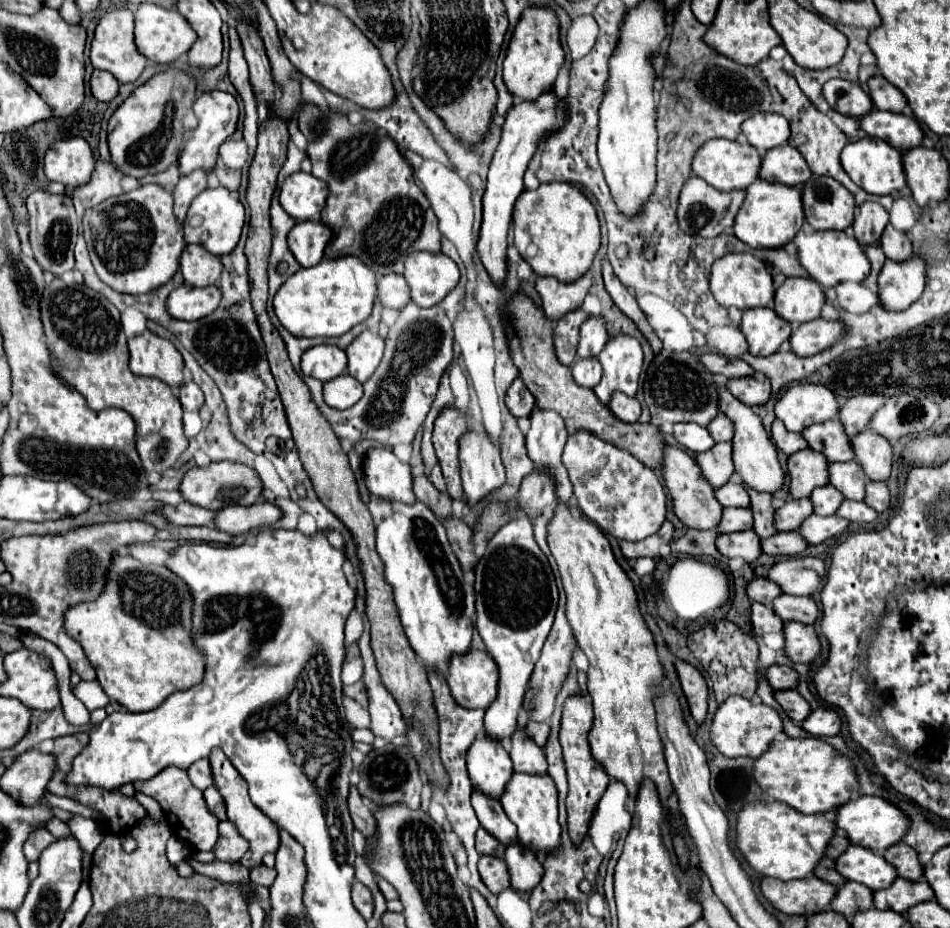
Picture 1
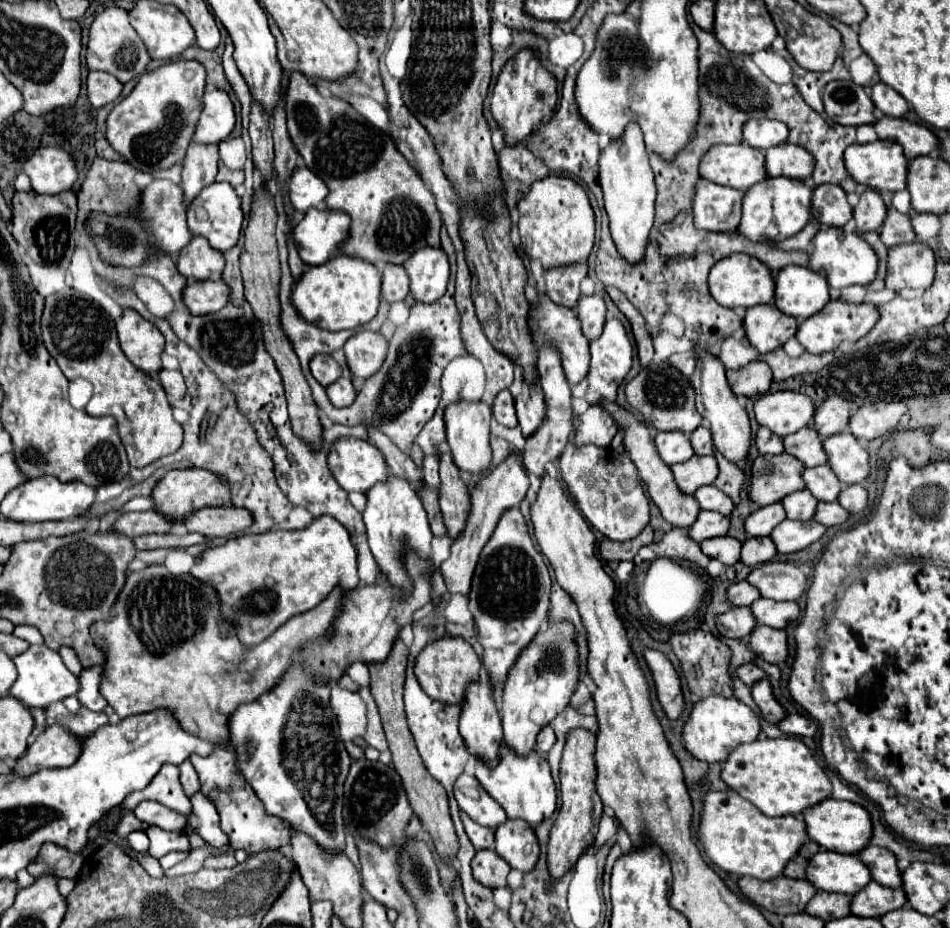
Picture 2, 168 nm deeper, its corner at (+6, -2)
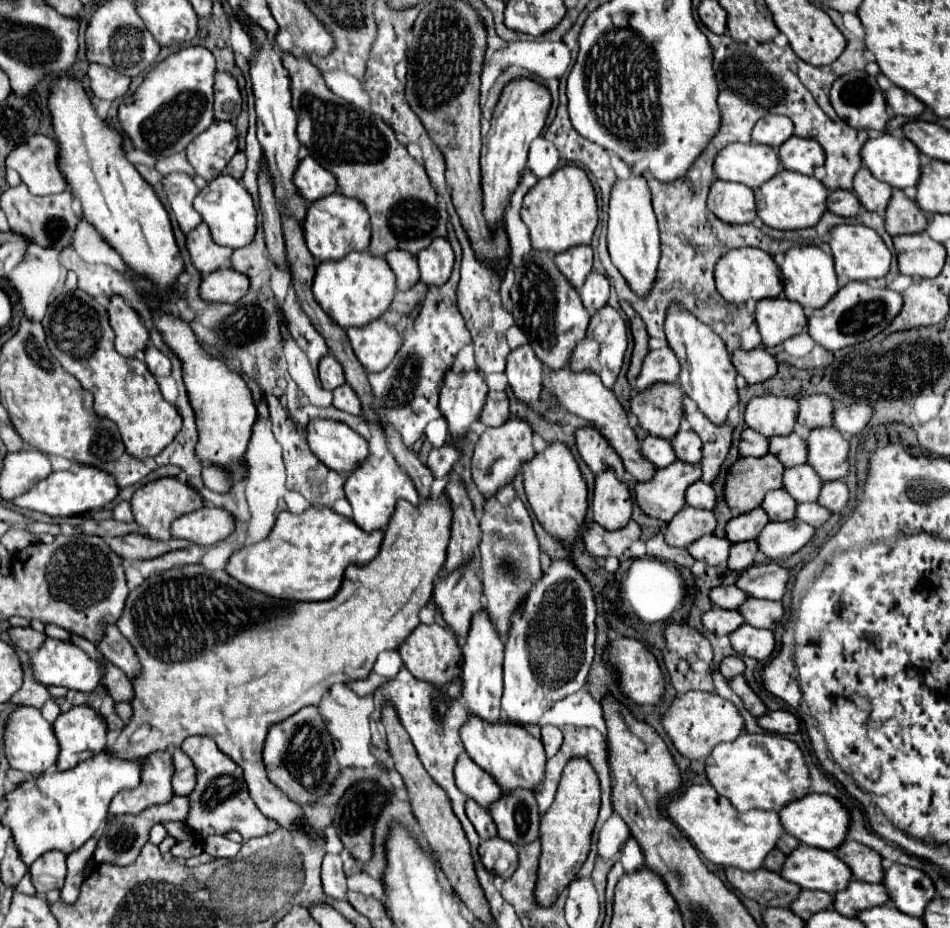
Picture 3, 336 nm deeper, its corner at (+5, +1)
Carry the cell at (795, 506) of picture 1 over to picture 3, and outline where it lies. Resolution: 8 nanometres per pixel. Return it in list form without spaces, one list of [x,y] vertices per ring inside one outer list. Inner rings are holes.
[[[755,508],[751,512],[747,512],[747,514],[741,514],[741,516],[731,518],[727,522],[727,528],[725,528],[725,538],[731,544],[755,540],[755,536],[759,536],[759,532],[763,530],[763,526],[767,522],[769,522],[769,518],[763,512],[763,508]]]

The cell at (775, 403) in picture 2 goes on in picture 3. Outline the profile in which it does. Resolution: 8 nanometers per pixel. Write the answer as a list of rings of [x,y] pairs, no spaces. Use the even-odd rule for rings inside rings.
[[[785,396],[751,398],[745,408],[745,424],[765,438],[787,436],[793,432],[797,418],[797,402]]]

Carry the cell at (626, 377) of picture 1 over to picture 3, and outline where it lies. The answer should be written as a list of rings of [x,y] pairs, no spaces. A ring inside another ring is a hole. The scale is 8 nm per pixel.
[[[605,304],[603,308],[599,308],[599,312],[595,312],[591,316],[591,322],[589,322],[589,328],[587,328],[587,336],[575,346],[575,352],[571,352],[569,368],[573,372],[591,370],[591,372],[595,372],[601,378],[601,382],[607,388],[611,388],[615,384],[615,380],[617,380],[619,370],[621,370],[625,350],[627,350],[625,320],[619,316],[619,312],[615,312],[609,304]]]

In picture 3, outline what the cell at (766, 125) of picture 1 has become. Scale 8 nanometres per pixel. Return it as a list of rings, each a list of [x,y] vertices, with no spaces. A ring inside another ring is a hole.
[[[765,116],[761,118],[753,128],[753,142],[769,144],[769,146],[781,146],[787,138],[793,136],[793,122],[787,116]]]

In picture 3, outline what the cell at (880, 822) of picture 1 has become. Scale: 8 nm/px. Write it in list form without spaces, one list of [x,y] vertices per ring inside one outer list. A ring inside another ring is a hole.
[[[807,794],[805,798],[799,798],[787,804],[787,808],[781,808],[779,822],[785,828],[785,832],[799,838],[799,842],[821,848],[821,850],[835,850],[847,836],[847,828],[849,828],[847,814],[849,812],[835,798],[827,794]]]

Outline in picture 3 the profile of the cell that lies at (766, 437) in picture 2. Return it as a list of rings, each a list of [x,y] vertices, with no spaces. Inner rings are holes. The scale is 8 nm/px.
[[[745,428],[739,440],[739,456],[761,458],[763,454],[767,454],[767,438],[763,438],[759,432],[751,428]]]

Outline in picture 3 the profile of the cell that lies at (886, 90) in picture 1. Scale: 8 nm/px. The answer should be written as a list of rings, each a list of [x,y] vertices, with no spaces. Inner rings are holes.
[[[891,86],[887,92],[887,104],[893,108],[895,114],[899,116],[907,116],[907,118],[915,118],[925,110],[925,104],[921,100],[917,100],[915,96],[907,94],[907,90]]]

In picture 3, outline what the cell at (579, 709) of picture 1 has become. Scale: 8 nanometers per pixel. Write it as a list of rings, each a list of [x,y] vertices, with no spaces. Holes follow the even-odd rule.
[[[573,758],[563,770],[555,802],[541,818],[541,860],[535,884],[535,900],[539,906],[551,906],[581,870],[591,848],[591,832],[599,814],[599,796],[599,778],[593,766],[585,758]]]

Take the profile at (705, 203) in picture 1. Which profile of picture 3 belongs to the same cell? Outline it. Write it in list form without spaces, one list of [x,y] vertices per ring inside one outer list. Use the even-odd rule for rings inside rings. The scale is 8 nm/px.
[[[715,180],[707,204],[711,212],[727,224],[753,224],[757,220],[755,194],[745,184]]]

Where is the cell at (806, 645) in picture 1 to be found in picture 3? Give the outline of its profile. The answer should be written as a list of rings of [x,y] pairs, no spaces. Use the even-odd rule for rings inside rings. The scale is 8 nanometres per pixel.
[[[741,624],[735,632],[729,634],[729,640],[737,654],[755,658],[757,662],[765,662],[775,648],[775,638],[771,630],[757,630],[749,624]]]

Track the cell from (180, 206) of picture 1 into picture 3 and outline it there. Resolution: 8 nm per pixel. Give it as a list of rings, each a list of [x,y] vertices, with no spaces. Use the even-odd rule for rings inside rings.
[[[213,122],[187,146],[187,158],[195,172],[211,182],[237,152],[237,130],[231,122]]]

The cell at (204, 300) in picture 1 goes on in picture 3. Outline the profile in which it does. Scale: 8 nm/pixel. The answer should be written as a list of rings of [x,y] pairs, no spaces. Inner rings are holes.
[[[233,268],[211,272],[201,282],[201,298],[207,302],[237,302],[249,290],[249,280]]]

